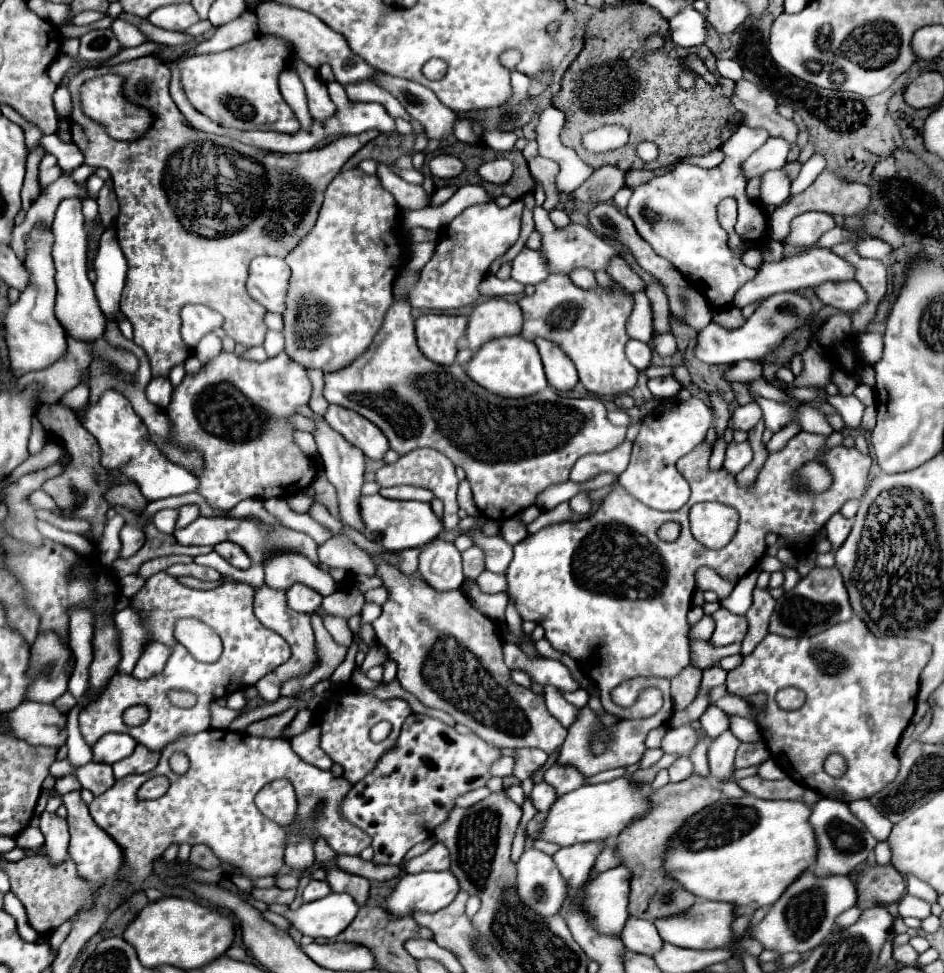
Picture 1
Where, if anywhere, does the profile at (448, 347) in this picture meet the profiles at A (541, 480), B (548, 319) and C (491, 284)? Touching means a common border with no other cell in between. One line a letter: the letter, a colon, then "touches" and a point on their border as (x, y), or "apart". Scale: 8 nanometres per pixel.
A: touches (422, 351)
B: apart
C: apart

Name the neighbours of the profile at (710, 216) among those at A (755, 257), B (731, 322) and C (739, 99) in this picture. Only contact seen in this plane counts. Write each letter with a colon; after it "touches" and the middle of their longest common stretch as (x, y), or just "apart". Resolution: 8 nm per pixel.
A: touches (743, 262)
B: touches (721, 307)
C: touches (760, 127)

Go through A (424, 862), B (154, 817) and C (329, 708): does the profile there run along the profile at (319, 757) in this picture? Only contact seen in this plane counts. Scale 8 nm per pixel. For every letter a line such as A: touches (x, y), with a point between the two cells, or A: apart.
A: apart
B: touches (304, 760)
C: touches (320, 746)

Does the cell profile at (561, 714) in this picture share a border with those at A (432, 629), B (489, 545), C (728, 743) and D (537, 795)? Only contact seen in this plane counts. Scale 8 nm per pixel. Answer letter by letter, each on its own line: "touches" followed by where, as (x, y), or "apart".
A: touches (552, 715)
B: apart
C: apart
D: apart

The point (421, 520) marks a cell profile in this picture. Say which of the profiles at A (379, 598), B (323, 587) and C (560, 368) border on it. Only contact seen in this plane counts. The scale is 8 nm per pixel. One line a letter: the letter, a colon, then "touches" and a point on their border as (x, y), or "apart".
A: apart
B: apart
C: apart

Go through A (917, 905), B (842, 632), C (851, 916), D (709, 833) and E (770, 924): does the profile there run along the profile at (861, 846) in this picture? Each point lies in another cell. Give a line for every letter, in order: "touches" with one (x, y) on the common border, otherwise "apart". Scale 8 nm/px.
A: apart
B: touches (836, 799)
C: apart
D: touches (814, 835)
E: touches (827, 875)

